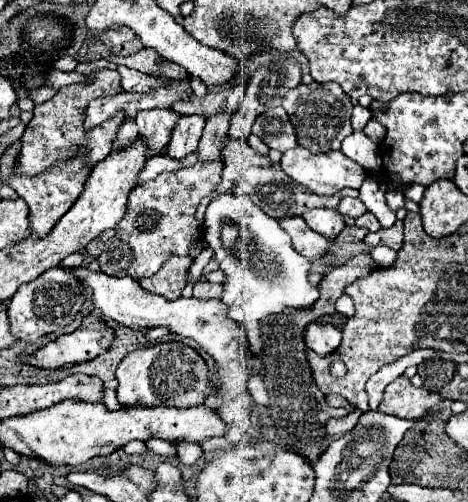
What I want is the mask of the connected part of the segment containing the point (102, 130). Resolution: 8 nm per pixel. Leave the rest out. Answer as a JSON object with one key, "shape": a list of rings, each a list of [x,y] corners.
{"shape":[[[96,70],[88,74],[88,82],[82,84],[72,84],[64,90],[60,90],[52,100],[40,104],[34,108],[34,118],[28,122],[26,132],[22,134],[22,150],[16,158],[16,174],[40,174],[52,166],[56,166],[58,162],[64,160],[72,160],[76,156],[84,156],[84,162],[94,168],[98,162],[102,162],[116,140],[116,132],[122,126],[124,116],[122,112],[118,112],[112,116],[112,120],[106,120],[104,124],[86,130],[84,128],[84,110],[88,106],[88,102],[96,100],[98,96],[112,96],[112,94],[120,94],[124,92],[120,86],[120,74],[116,70]]]}

